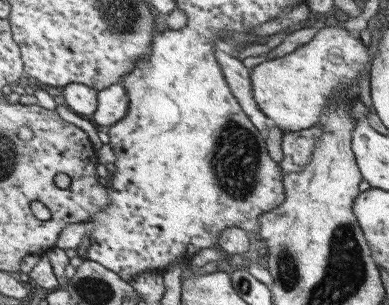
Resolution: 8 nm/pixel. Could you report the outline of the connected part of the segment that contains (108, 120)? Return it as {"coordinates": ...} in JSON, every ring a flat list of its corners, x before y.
{"coordinates":[[122,83,100,91,100,108,94,113,94,121,100,125,117,125,129,113,130,95]]}

